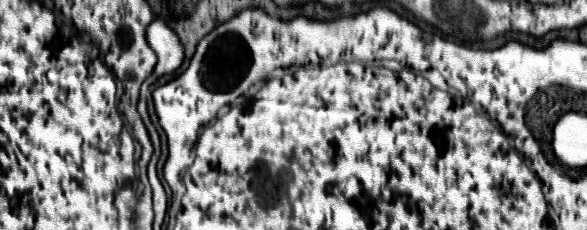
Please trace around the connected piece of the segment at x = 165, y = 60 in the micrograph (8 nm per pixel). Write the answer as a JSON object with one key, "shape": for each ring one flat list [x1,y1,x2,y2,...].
{"shape":[[154,20,146,30,148,44,152,46,158,62,152,74,172,74,180,68,184,60,184,48,180,46,180,38,176,32,162,20]]}

